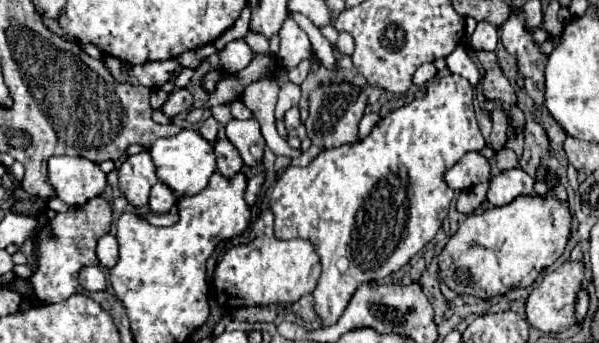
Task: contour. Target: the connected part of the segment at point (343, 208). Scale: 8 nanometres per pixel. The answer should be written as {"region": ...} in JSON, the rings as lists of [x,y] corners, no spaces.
{"region":[[[449,74],[449,76],[443,76],[441,80],[431,80],[427,84],[427,90],[425,90],[425,96],[423,98],[417,98],[413,100],[411,104],[405,104],[393,112],[389,112],[385,118],[381,118],[371,134],[367,138],[363,138],[361,142],[355,142],[355,144],[345,144],[341,148],[333,148],[333,150],[325,150],[321,152],[309,166],[301,168],[301,166],[289,166],[277,180],[273,192],[271,192],[271,210],[275,214],[275,238],[277,240],[291,240],[291,238],[307,238],[315,244],[315,250],[321,258],[321,266],[323,266],[323,272],[321,272],[321,278],[319,278],[319,284],[317,288],[313,290],[313,296],[315,296],[315,310],[323,322],[323,326],[333,326],[339,316],[343,314],[343,310],[347,308],[351,296],[357,292],[359,284],[365,284],[365,282],[377,282],[377,280],[383,280],[387,276],[391,276],[393,272],[401,270],[405,264],[409,264],[409,260],[427,244],[435,238],[435,232],[441,228],[441,222],[443,218],[447,216],[447,210],[449,210],[449,202],[453,198],[453,190],[445,184],[443,180],[443,172],[455,164],[465,152],[469,150],[483,150],[485,148],[485,138],[477,126],[477,120],[475,120],[475,114],[473,114],[473,88],[467,88],[467,80],[459,74]]]}

